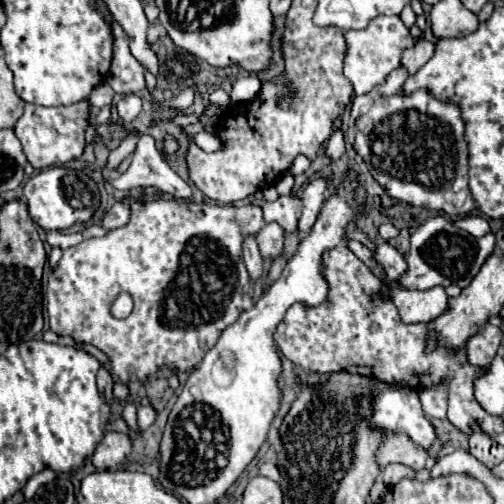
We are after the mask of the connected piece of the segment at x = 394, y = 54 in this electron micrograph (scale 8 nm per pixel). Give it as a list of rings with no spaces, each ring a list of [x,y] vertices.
[[[380,15],[368,23],[366,29],[360,31],[346,31],[346,57],[344,57],[344,75],[354,85],[356,95],[370,93],[376,85],[382,85],[390,71],[400,67],[402,51],[414,45],[414,39],[408,27],[402,23],[398,15],[386,17]]]

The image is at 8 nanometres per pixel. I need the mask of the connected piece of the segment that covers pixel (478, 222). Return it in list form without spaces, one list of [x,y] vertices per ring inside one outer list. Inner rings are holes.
[[[468,215],[468,217],[462,217],[462,219],[454,219],[452,223],[456,227],[460,227],[460,229],[468,229],[468,233],[472,233],[474,237],[482,237],[482,235],[490,233],[488,221],[482,219],[482,217],[476,217],[476,215]]]

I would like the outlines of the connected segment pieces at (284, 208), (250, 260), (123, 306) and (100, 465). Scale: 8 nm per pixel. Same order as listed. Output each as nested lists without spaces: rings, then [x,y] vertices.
[[[296,195],[278,197],[272,203],[264,203],[262,211],[264,211],[264,221],[266,223],[276,221],[286,233],[294,233],[296,225],[298,225],[298,219],[302,215],[302,201]]]
[[[254,237],[244,239],[244,261],[246,261],[246,267],[248,267],[250,279],[258,281],[262,277],[264,269],[262,269],[262,257],[260,257],[260,251],[258,251]]]
[[[122,293],[112,305],[112,315],[124,319],[124,317],[128,317],[130,311],[132,311],[132,297],[128,297],[128,293]]]
[[[108,431],[102,443],[96,447],[96,453],[92,455],[92,463],[98,471],[116,469],[126,461],[130,451],[132,451],[132,439],[126,433]]]

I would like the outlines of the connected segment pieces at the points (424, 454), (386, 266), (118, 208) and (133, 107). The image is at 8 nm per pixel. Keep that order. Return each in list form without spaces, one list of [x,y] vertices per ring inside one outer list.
[[[404,433],[392,435],[378,449],[378,461],[382,467],[386,467],[388,463],[406,463],[406,465],[414,467],[416,471],[420,471],[426,465],[426,459],[428,459],[428,451],[418,447]]]
[[[380,243],[376,247],[374,259],[380,263],[386,279],[390,279],[390,281],[396,281],[396,277],[400,277],[400,273],[404,273],[404,269],[408,267],[404,257],[394,247],[390,247],[388,243]]]
[[[121,202],[116,203],[104,216],[102,227],[114,229],[126,225],[130,219],[130,209]]]
[[[126,95],[122,101],[118,101],[116,109],[118,109],[118,117],[124,123],[130,123],[142,111],[142,101],[136,95]]]

